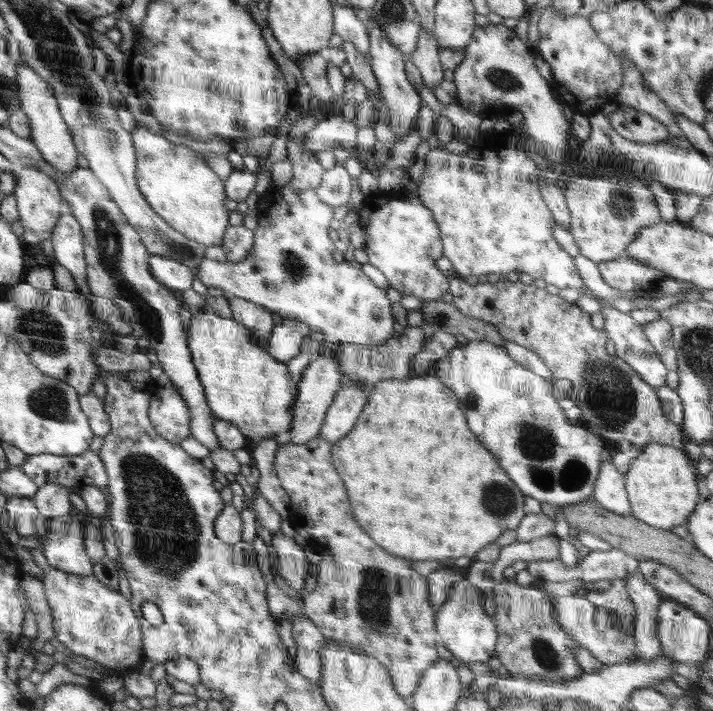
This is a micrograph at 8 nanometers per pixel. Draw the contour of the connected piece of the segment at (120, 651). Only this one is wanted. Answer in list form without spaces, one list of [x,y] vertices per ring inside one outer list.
[[[52,568],[41,579],[53,618],[56,638],[73,654],[90,658],[115,674],[139,671],[145,660],[142,631],[129,600],[100,584],[94,575],[77,575]]]

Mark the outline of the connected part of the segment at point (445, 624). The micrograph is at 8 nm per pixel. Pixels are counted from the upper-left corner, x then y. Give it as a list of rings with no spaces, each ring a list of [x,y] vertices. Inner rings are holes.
[[[460,582],[459,584],[456,592],[454,592],[454,587],[451,589],[450,600],[446,600],[435,614],[435,629],[438,631],[440,643],[443,643],[454,657],[460,659],[462,664],[468,666],[470,662],[487,663],[492,656],[495,656],[498,638],[495,622],[484,611],[484,592],[469,582]],[[466,602],[470,604],[470,608],[466,608]]]

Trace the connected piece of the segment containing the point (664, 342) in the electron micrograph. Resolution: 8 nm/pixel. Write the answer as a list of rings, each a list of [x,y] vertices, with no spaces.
[[[659,319],[642,325],[644,335],[656,350],[662,364],[668,371],[677,371],[678,355],[672,343],[672,326],[666,320]]]

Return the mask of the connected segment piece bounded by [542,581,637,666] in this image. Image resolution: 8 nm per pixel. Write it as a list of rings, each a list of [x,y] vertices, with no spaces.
[[[546,581],[542,583],[542,589],[548,596],[555,600],[557,620],[564,631],[571,635],[574,640],[584,646],[604,665],[626,663],[630,656],[636,654],[635,638],[622,630],[616,630],[608,624],[609,609],[596,606],[585,596],[568,596],[568,584],[565,582]]]

